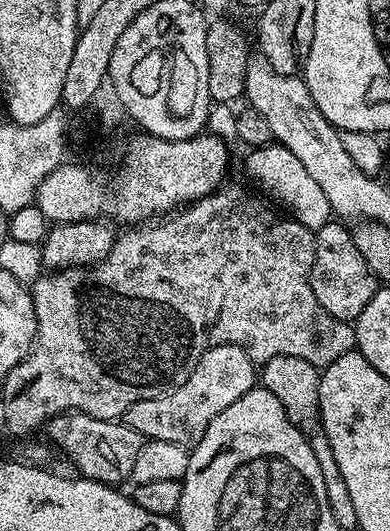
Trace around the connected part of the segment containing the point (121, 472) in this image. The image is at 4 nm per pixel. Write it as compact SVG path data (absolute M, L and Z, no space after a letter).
M57 413L44 426L47 433L64 452L70 456L77 472L89 481L99 481L105 485L121 486L121 481L132 478L132 463L142 446L143 437L121 420L101 421L87 413Z

